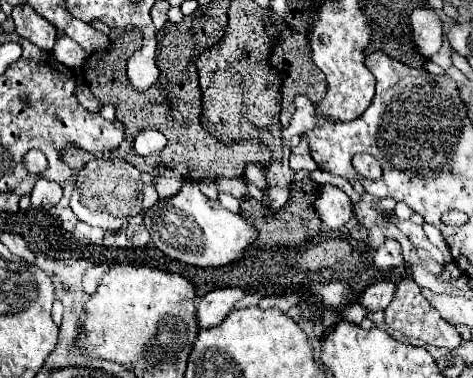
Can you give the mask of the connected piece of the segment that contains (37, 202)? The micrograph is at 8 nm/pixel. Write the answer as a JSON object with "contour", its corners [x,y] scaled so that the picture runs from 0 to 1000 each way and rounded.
{"contour":[[[82,471],[61,519],[66,519],[66,540],[74,550],[99,550],[99,545],[116,545],[129,529],[133,508],[129,508],[129,492],[121,481]]]}

